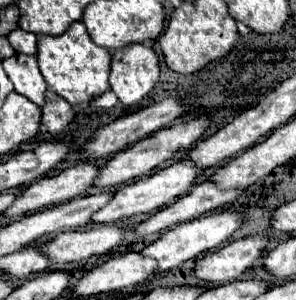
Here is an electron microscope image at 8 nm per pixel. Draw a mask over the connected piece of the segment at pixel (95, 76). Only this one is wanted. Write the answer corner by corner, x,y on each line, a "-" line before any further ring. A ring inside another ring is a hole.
74,22
62,36
40,36
38,40
38,66
50,90
62,96
66,102
84,104
104,94
110,74
110,52
96,46
82,22

